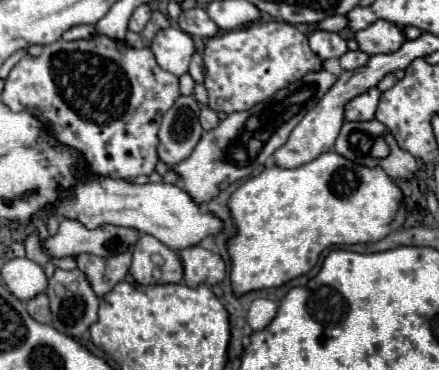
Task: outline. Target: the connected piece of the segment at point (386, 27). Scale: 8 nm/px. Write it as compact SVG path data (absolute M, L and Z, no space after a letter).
M376 20L368 28L356 32L356 42L362 52L366 52L368 56L376 56L400 50L406 38L402 26L388 20Z

